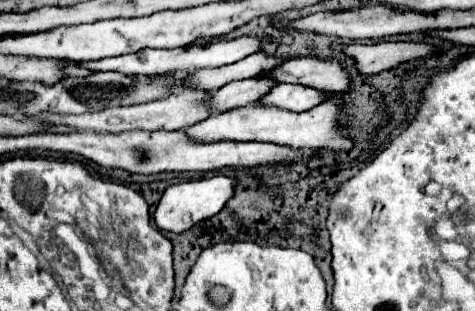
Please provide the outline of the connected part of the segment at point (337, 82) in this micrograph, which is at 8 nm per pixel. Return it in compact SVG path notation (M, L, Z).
M318 58L286 60L274 70L258 74L258 78L274 78L278 84L300 84L328 92L344 92L350 88L350 78L338 62L322 62Z

